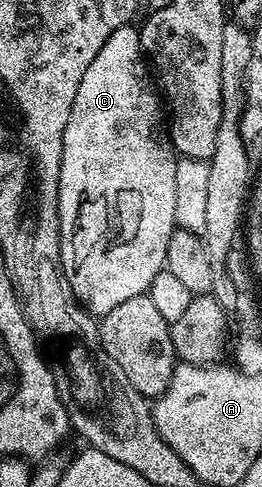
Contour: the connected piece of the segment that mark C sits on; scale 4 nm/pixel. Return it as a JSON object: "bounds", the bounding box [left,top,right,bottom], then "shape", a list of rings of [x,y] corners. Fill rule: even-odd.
{"bounds":[58,23,178,315],"shape":[[[132,23],[118,27],[118,31],[114,31],[114,35],[106,39],[106,43],[102,43],[102,51],[94,55],[90,67],[86,67],[86,75],[82,75],[82,83],[78,83],[78,95],[74,95],[74,107],[70,107],[70,119],[66,119],[66,131],[62,135],[62,167],[58,187],[60,262],[77,302],[93,315],[109,313],[114,311],[114,307],[118,307],[118,303],[126,303],[126,299],[134,299],[147,294],[150,283],[154,283],[154,275],[165,272],[167,247],[172,233],[178,228],[174,211],[174,171],[178,154],[172,148],[166,128],[166,113],[162,108],[161,98],[154,92],[154,81],[145,61],[145,54],[140,48],[139,28]]]}

